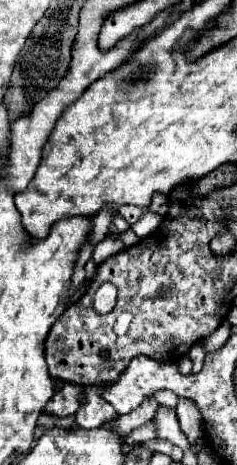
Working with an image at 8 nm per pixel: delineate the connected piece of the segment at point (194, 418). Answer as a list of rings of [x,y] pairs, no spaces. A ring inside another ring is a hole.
[[[181,398],[175,412],[177,412],[177,418],[179,418],[181,432],[187,436],[187,440],[191,444],[195,444],[203,436],[203,420],[201,420],[199,410],[195,408],[195,404],[191,400]]]

